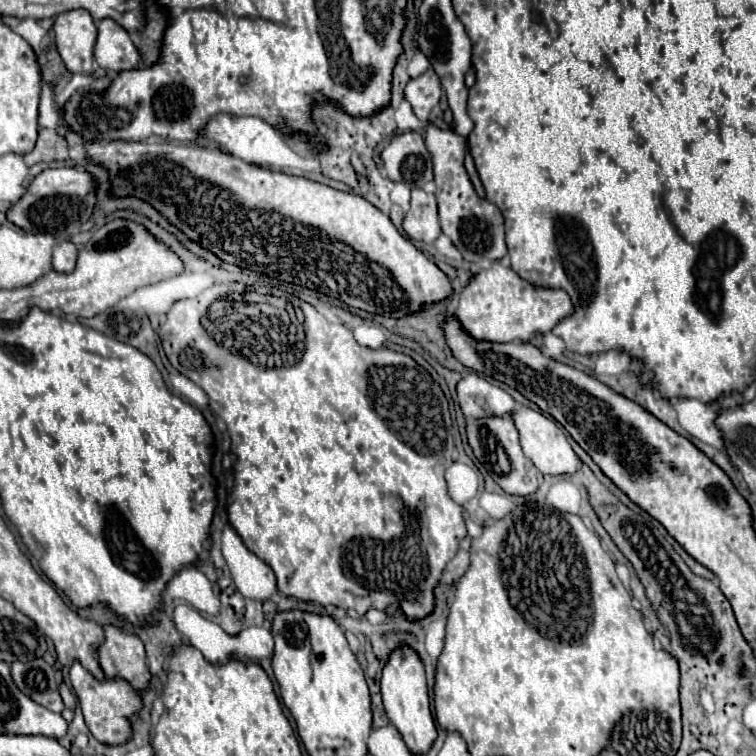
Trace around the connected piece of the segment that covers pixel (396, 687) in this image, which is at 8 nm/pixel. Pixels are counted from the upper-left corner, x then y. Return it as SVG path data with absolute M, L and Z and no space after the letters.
M399 646L389 654L389 660L381 676L381 694L383 694L385 712L389 720L395 722L395 728L403 734L407 748L413 754L425 754L431 748L433 740L437 738L437 728L429 708L429 690L427 690L423 662L413 648Z

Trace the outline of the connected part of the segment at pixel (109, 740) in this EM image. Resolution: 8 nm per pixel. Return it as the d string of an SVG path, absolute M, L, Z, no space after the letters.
M73 662L69 668L69 678L79 698L79 706L85 716L85 724L91 734L105 744L121 744L131 738L131 714L139 710L141 698L133 694L133 688L123 678L103 678L97 680L91 672L87 672L79 662Z

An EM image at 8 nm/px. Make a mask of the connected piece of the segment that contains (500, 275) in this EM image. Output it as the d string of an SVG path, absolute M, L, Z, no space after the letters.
M499 262L471 278L469 286L461 292L461 302L455 310L455 316L473 338L489 342L529 342L539 334L551 332L553 326L569 314L573 314L573 302L565 290L533 286L515 270L503 268Z

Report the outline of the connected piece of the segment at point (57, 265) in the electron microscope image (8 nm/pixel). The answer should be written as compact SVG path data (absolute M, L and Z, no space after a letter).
M69 240L57 242L53 246L53 268L57 272L69 274L69 272L75 270L77 256L79 256L79 250L77 250L77 246L73 242L69 242Z

